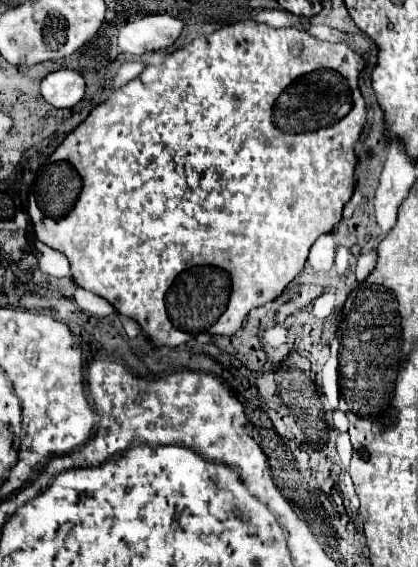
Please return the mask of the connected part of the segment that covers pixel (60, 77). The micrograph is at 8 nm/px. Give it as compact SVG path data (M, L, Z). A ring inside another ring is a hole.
M56 70L42 80L42 98L54 108L72 108L84 98L86 82L74 70Z

